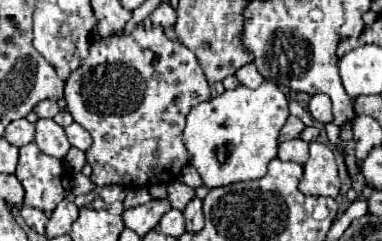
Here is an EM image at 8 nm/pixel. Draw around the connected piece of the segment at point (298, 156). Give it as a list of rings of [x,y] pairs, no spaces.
[[[300,137],[280,143],[278,159],[280,159],[280,161],[294,161],[294,163],[304,165],[304,163],[308,161],[308,143],[302,141]]]

